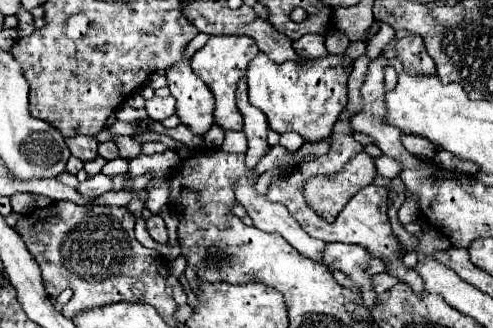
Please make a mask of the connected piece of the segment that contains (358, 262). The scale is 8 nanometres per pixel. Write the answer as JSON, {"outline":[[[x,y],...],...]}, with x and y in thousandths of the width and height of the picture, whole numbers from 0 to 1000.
{"outline":[[[663,744],[659,768],[651,774],[655,805],[692,823],[704,835],[720,866],[732,872],[732,909],[740,939],[753,951],[765,896],[757,890],[753,872],[753,841],[740,829],[744,799],[753,793],[748,774],[740,774],[740,756],[732,750],[712,750],[712,744]]]}

